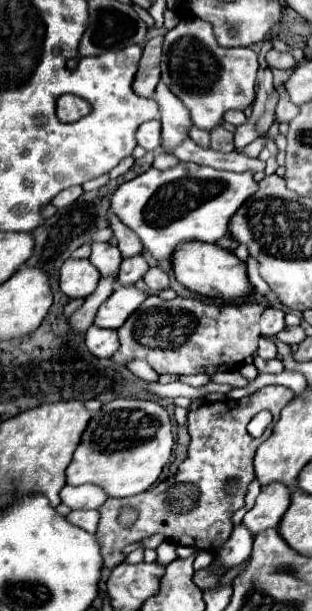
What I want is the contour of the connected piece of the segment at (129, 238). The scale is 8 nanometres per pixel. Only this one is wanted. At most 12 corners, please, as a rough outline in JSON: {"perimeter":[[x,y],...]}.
{"perimeter":[[114,213],[106,215],[122,257],[142,253],[142,241]]}

